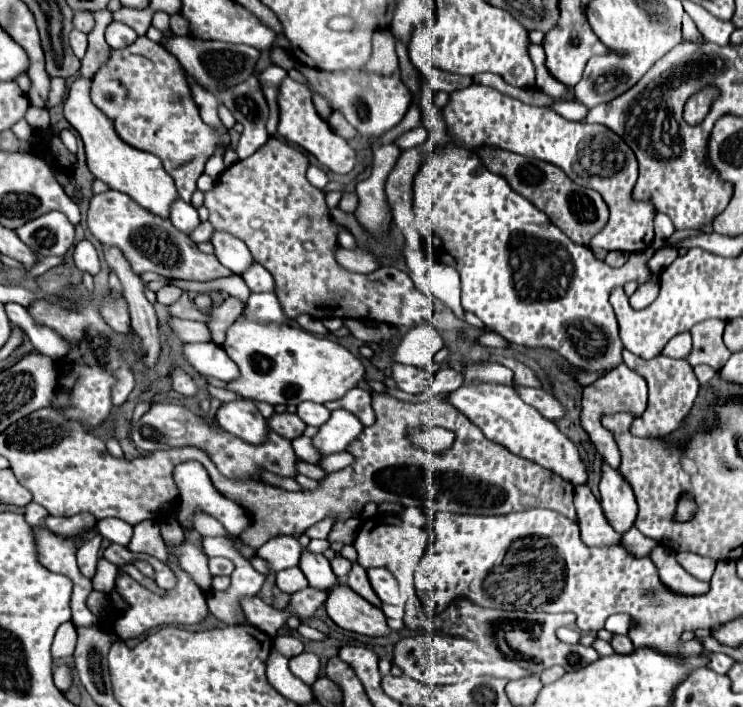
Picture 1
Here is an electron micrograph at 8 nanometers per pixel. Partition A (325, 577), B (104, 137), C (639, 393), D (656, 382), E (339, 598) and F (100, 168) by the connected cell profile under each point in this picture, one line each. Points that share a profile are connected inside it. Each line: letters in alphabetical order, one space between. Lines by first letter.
A
B F
C
D
E

